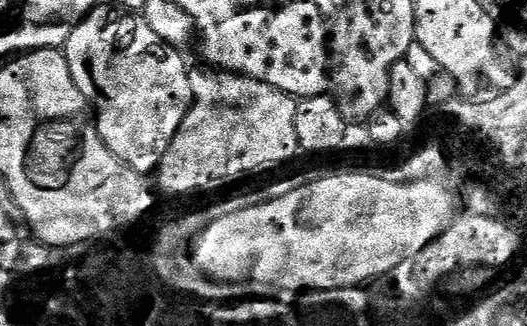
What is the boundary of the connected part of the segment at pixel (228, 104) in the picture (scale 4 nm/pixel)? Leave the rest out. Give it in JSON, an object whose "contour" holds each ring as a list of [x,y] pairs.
{"contour":[[[215,66],[193,67],[189,71],[192,87],[192,108],[186,114],[170,150],[162,158],[158,169],[160,188],[172,196],[184,196],[187,192],[204,192],[215,184],[236,180],[247,172],[256,172],[267,164],[284,164],[301,151],[298,130],[294,130],[294,114],[297,97],[286,94],[266,82],[258,82],[249,76],[239,76],[237,72],[226,72]]]}

